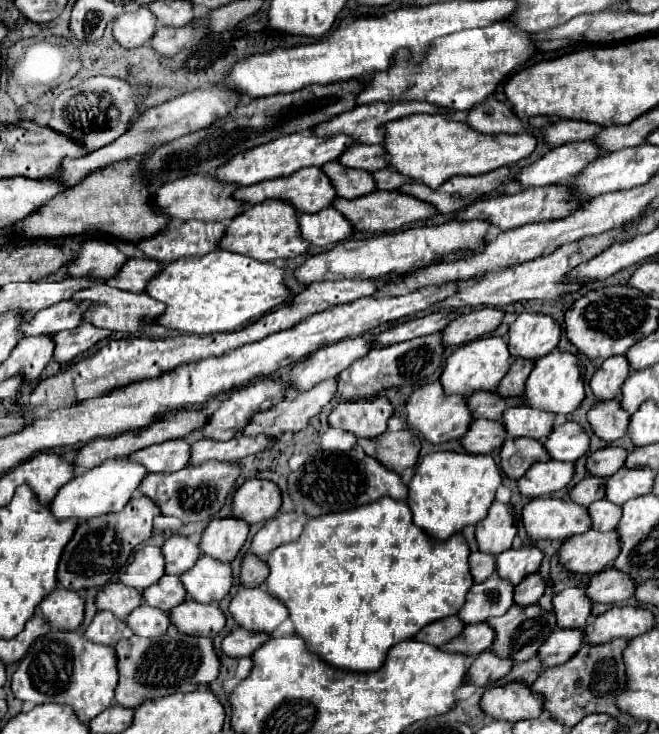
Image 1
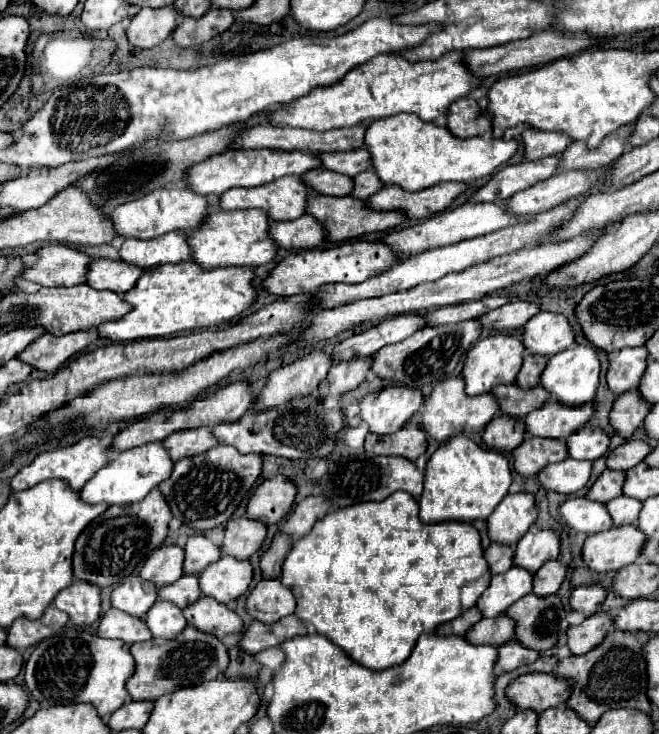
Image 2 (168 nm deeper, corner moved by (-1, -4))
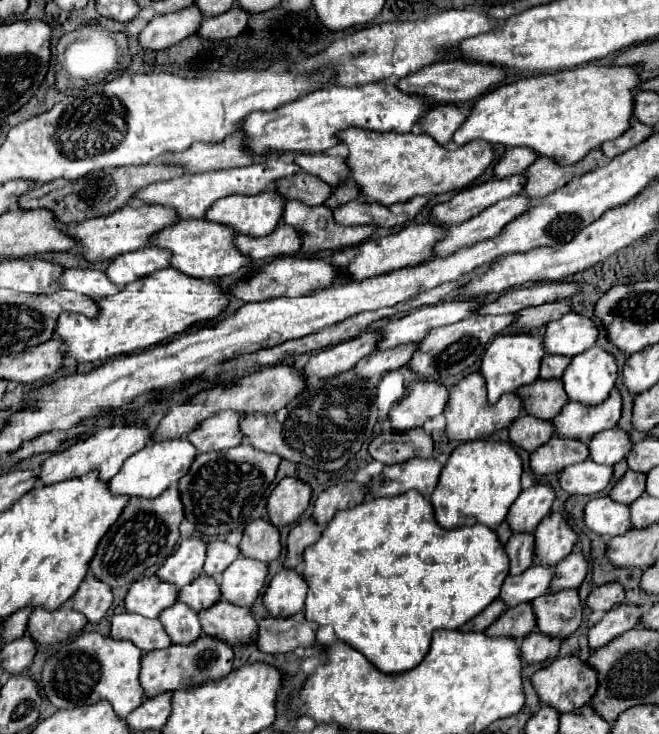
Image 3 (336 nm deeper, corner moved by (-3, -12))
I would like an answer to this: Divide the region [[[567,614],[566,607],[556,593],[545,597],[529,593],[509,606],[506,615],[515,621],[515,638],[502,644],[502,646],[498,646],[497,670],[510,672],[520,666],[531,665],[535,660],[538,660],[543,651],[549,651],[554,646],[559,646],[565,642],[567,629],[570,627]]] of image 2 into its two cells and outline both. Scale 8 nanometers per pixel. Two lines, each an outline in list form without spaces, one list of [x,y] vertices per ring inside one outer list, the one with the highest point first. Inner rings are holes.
[[[529,593],[506,610],[506,615],[515,621],[514,637],[516,641],[522,644],[522,647],[532,648],[533,651],[542,653],[565,642],[567,629],[570,627],[567,614],[566,607],[556,593],[545,597]]]
[[[515,638],[498,646],[498,652],[496,667],[499,672],[510,672],[520,666],[531,665],[542,654],[540,651],[533,651],[532,648],[522,647]]]

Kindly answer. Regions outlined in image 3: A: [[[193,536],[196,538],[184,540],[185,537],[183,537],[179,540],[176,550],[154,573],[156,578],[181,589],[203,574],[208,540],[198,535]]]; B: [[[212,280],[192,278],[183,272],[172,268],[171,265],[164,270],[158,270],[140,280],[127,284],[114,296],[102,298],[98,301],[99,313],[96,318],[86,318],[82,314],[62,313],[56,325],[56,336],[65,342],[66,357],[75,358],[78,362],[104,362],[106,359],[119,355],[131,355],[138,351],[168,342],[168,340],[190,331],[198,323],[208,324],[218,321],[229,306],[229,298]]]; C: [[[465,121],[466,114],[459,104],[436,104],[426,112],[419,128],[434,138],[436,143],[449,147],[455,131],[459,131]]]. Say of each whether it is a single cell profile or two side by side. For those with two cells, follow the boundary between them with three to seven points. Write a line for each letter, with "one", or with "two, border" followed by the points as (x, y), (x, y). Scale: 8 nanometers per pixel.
A: one
B: one
C: one

